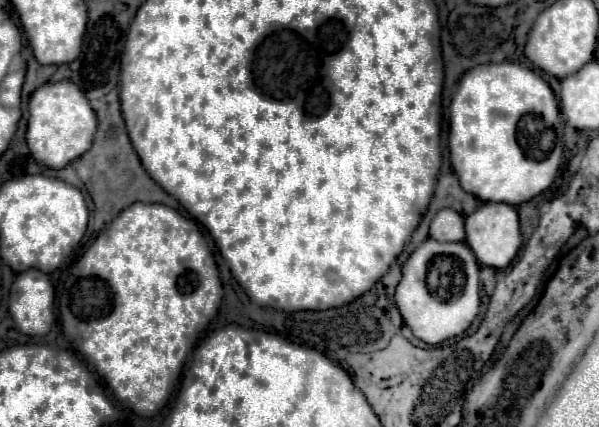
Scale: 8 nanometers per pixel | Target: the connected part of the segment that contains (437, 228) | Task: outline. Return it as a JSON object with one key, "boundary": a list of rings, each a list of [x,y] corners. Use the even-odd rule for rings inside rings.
{"boundary":[[[454,209],[438,211],[430,225],[430,237],[438,241],[464,241],[464,217]]]}

